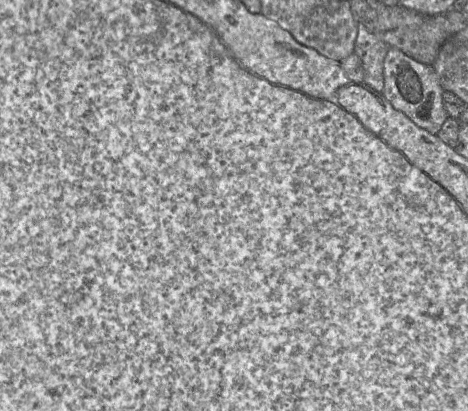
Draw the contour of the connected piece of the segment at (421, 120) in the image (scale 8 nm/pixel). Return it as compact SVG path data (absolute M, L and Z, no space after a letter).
M389 47L384 58L383 96L391 105L404 113L418 127L431 134L440 131L448 114L443 103L443 88L432 65L425 65L404 54L395 47Z

